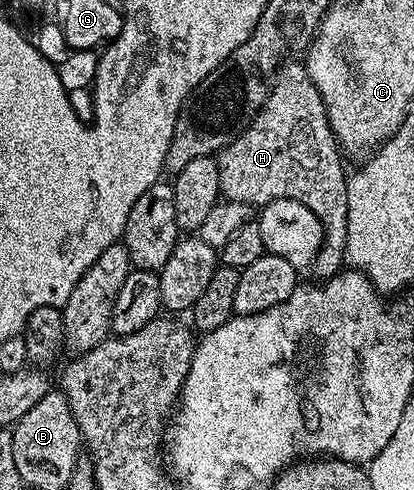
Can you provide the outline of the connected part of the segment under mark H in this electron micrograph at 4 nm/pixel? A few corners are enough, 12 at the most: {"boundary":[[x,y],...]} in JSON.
{"boundary":[[304,64],[216,154],[221,197],[295,199],[325,234],[311,273],[342,272],[347,169]]}

